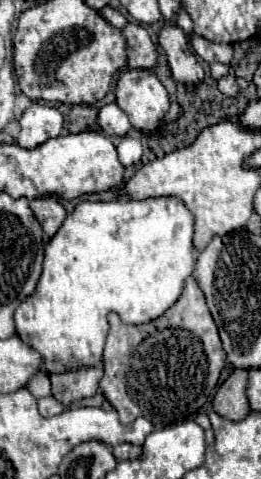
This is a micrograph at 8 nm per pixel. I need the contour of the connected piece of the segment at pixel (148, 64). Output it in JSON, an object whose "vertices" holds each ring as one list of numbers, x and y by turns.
{"vertices":[[127,23,123,29,127,41,127,67,129,69,155,69,157,51,149,33,135,23]]}

